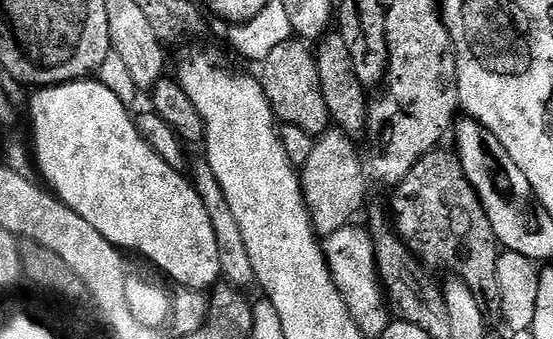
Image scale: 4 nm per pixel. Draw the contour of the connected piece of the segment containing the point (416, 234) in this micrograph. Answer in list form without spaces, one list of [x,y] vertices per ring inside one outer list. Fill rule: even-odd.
[[[435,150],[426,153],[424,157],[414,166],[412,170],[406,175],[406,178],[397,184],[394,191],[391,193],[392,206],[390,205],[390,219],[394,225],[396,235],[399,236],[401,242],[403,242],[409,250],[416,256],[425,269],[431,270],[431,268],[441,268],[442,271],[448,272],[444,274],[451,274],[455,279],[460,280],[471,292],[478,298],[480,307],[484,309],[485,313],[496,314],[500,311],[500,291],[498,290],[498,258],[500,257],[501,249],[498,247],[498,241],[494,230],[490,226],[490,218],[486,214],[486,210],[482,206],[482,202],[478,198],[478,194],[474,190],[474,186],[466,178],[466,174],[462,170],[460,165],[460,157],[456,155],[455,151],[448,150],[448,152],[442,152],[443,150]]]

